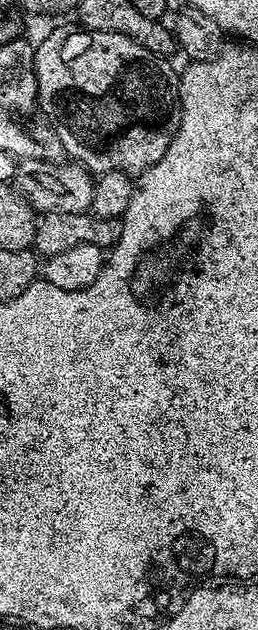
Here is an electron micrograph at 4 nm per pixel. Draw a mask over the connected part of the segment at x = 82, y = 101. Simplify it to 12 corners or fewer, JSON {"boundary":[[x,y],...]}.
{"boundary":[[55,29],[39,110],[95,175],[144,173],[179,126],[162,56]]}

